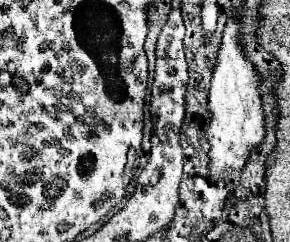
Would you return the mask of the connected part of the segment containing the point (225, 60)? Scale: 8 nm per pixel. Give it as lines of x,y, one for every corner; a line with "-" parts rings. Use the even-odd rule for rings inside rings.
232,18
226,24
222,34
222,46
216,54
216,68
212,74
210,86
210,114
212,122
206,128
206,136
210,142
210,170
212,178
218,180
226,170
242,170
246,158
250,156
250,148
258,146
266,134
264,130
264,114
262,114
262,98
260,98
260,76
252,68
252,64
244,58
242,46
238,44
240,22

